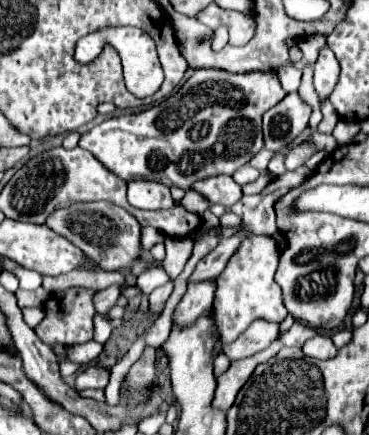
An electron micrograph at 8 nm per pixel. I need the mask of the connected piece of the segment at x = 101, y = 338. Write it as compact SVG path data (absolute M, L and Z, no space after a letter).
M97 314L97 316L95 316L95 336L93 336L93 340L95 340L95 342L99 342L99 344L105 344L105 342L109 340L109 336L111 336L111 330L113 330L113 328L126 325L126 321L105 320L105 318L101 318L101 316Z

